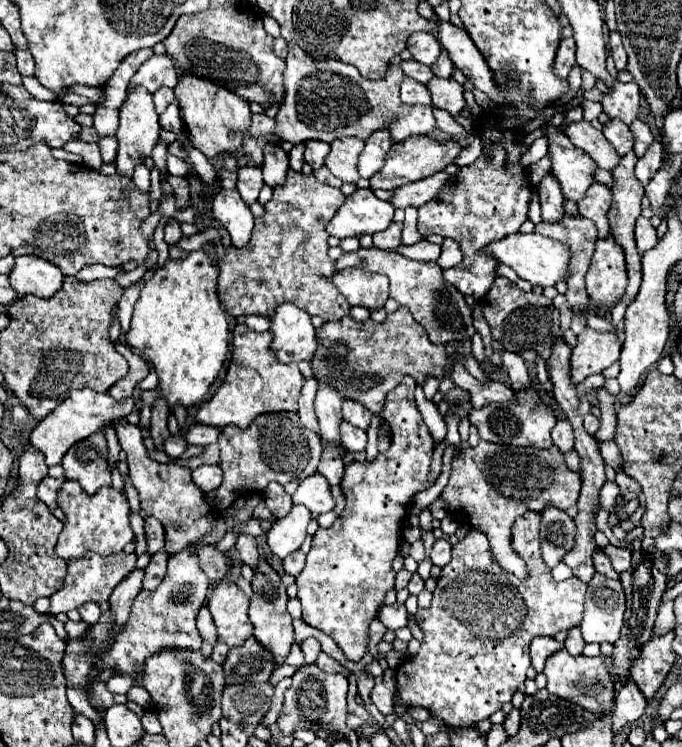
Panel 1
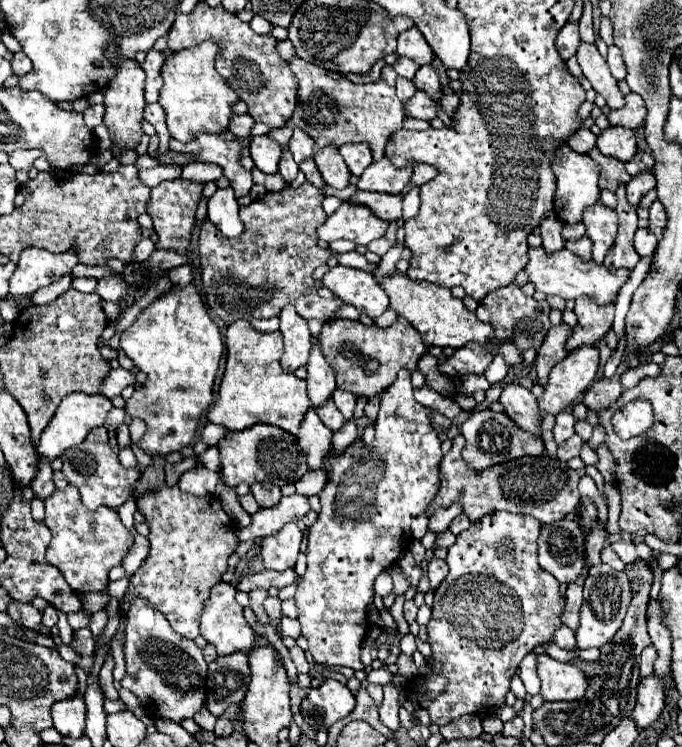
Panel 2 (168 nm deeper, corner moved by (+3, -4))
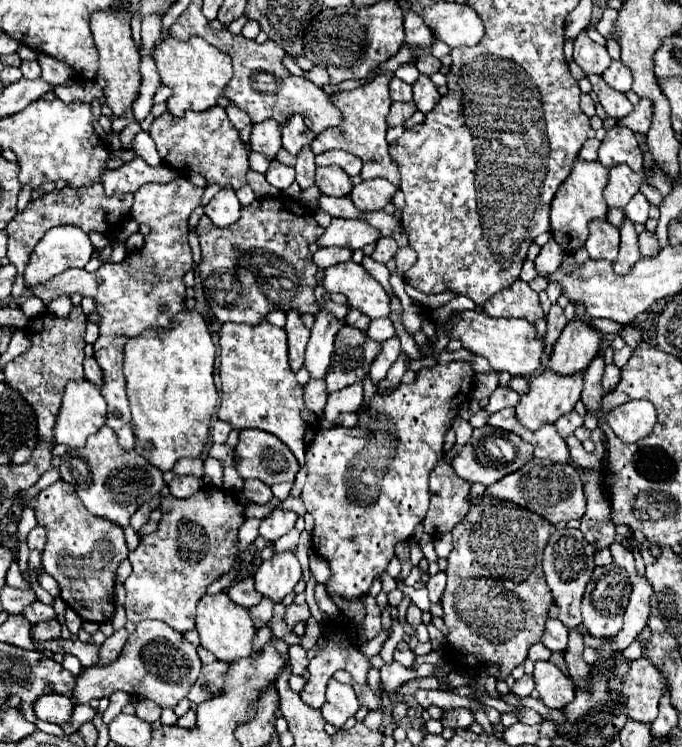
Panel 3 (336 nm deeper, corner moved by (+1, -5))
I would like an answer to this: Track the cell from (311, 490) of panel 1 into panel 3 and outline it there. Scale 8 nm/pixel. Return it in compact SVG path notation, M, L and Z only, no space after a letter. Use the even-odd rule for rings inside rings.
M274 510L270 512L262 524L260 524L260 536L274 542L278 540L280 536L284 536L286 532L290 532L294 528L294 522L296 522L296 514L294 512L284 512L284 510Z

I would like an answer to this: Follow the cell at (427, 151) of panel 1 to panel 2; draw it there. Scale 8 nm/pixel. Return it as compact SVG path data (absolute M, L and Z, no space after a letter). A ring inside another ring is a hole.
M382 157L380 161L374 161L366 167L356 187L376 193L402 193L404 187L412 181L414 167L418 167L416 161L408 161L404 167L392 167L392 161Z

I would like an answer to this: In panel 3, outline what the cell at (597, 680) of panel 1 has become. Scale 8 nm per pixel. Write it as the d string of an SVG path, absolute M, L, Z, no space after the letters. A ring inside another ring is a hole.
M536 662L534 682L546 708L562 710L566 704L570 704L570 700L574 700L572 680L562 674L560 668L556 668L552 662Z

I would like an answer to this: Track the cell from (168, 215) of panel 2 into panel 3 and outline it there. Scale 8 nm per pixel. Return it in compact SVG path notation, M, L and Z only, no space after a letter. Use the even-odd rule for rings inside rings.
M174 178L166 184L158 184L158 182L148 182L144 186L140 186L134 192L134 206L132 206L132 218L136 222L148 224L150 226L150 234L144 236L144 246L138 252L129 253L118 264L102 264L96 272L88 272L88 270L70 270L70 272L62 272L62 276L54 276L54 280L48 280L46 284L38 284L38 288L32 290L32 294L36 298L40 298L44 302L44 306L48 306L52 300L56 300L58 296L72 296L72 294L80 294L82 298L92 298L96 300L96 312L100 316L100 320L96 322L100 328L100 336L94 344L94 358L102 368L104 380L102 380L102 396L106 398L108 404L108 426L116 432L118 442L122 448L134 448L134 434L132 434L132 426L130 426L130 408L128 408L128 400L126 400L126 388L124 388L124 374L122 374L122 360L124 360L124 346L128 340L140 336L144 330L166 330L170 328L170 320L186 310L184 300L186 300L186 288L184 288L184 274L188 270L192 270L192 252L190 252L190 244L188 244L188 218L192 214L192 210L200 204L200 198L204 194L204 188L194 186L190 180L186 178Z

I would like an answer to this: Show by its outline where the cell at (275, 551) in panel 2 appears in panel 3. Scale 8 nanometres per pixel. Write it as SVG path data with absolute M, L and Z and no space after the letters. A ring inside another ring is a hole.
M292 552L274 554L268 562L262 562L254 574L256 592L278 604L284 600L286 594L294 590L296 582L300 580L300 574L300 562Z

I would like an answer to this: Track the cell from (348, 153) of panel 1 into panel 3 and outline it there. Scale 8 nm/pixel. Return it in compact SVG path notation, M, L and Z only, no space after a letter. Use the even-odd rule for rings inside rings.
M326 166L316 170L316 186L326 196L348 196L354 188L354 182L342 168L338 166Z

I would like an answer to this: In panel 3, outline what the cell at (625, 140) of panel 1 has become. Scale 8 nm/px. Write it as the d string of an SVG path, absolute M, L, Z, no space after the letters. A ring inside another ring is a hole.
M614 126L606 132L606 138L602 140L602 146L598 150L598 160L606 168L614 168L620 164L630 166L632 172L642 170L642 152L638 148L634 132L626 126Z

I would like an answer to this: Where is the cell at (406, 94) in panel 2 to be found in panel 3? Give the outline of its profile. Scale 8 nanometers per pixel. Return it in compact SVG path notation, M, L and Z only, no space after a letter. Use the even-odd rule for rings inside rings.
M394 76L390 80L390 98L394 102L410 102L412 100L412 86Z

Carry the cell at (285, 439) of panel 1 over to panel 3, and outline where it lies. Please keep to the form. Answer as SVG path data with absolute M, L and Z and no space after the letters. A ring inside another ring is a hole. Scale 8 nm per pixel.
M242 430L240 432L240 442L236 446L236 470L238 474L248 480L248 478L256 478L260 482L264 482L266 486L278 484L278 482L294 482L300 466L294 458L294 454L288 450L286 444L282 444L280 438L276 438L274 434L268 434L264 430Z

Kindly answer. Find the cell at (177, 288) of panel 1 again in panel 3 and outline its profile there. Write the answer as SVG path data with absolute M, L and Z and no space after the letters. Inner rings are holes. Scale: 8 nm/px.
M184 310L172 320L172 328L144 332L124 348L124 376L136 436L134 450L162 472L172 470L180 458L200 458L210 438L210 424L219 405L219 392L214 383L216 346L208 332L206 320L196 310Z

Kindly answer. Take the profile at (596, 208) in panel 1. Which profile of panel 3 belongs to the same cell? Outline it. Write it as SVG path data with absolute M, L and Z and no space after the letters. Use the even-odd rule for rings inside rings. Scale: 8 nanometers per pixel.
M606 220L590 222L590 236L586 240L586 250L594 260L610 260L614 262L618 256L618 230Z

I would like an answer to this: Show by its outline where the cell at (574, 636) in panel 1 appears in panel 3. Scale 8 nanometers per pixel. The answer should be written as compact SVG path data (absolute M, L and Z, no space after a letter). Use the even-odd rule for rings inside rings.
M548 618L546 630L544 630L540 642L552 652L562 652L566 648L566 642L568 642L568 628L560 620Z

